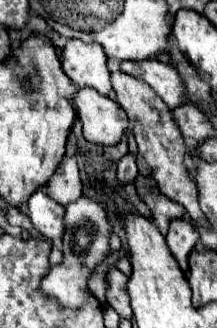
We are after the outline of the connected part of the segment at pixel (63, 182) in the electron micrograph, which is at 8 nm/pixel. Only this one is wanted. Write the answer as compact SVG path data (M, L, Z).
M66 155L60 161L60 167L50 177L50 181L46 183L46 187L48 187L46 189L48 195L52 195L52 199L56 199L56 203L68 205L68 203L76 201L82 195L82 183L80 183L76 159Z

